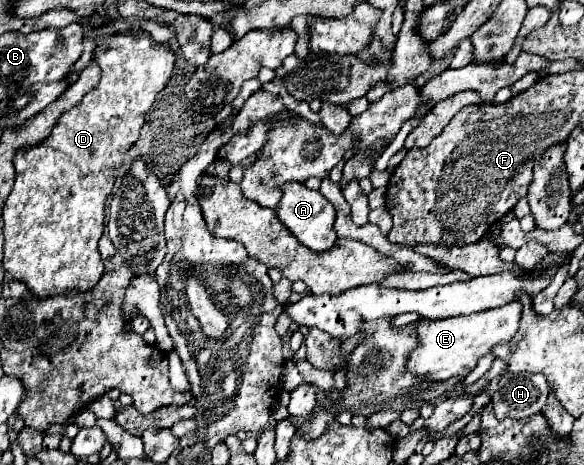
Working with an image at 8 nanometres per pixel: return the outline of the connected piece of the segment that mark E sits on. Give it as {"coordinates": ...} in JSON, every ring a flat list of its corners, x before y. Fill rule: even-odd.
{"coordinates":[[512,301,500,309,488,309,480,313,472,313,466,317,448,317,448,319,424,319,416,321,416,335,420,345,410,353,406,361,406,371,414,375,426,375,428,381,446,381,456,375,468,375,478,359,496,343,510,341,518,331,522,305]]}

